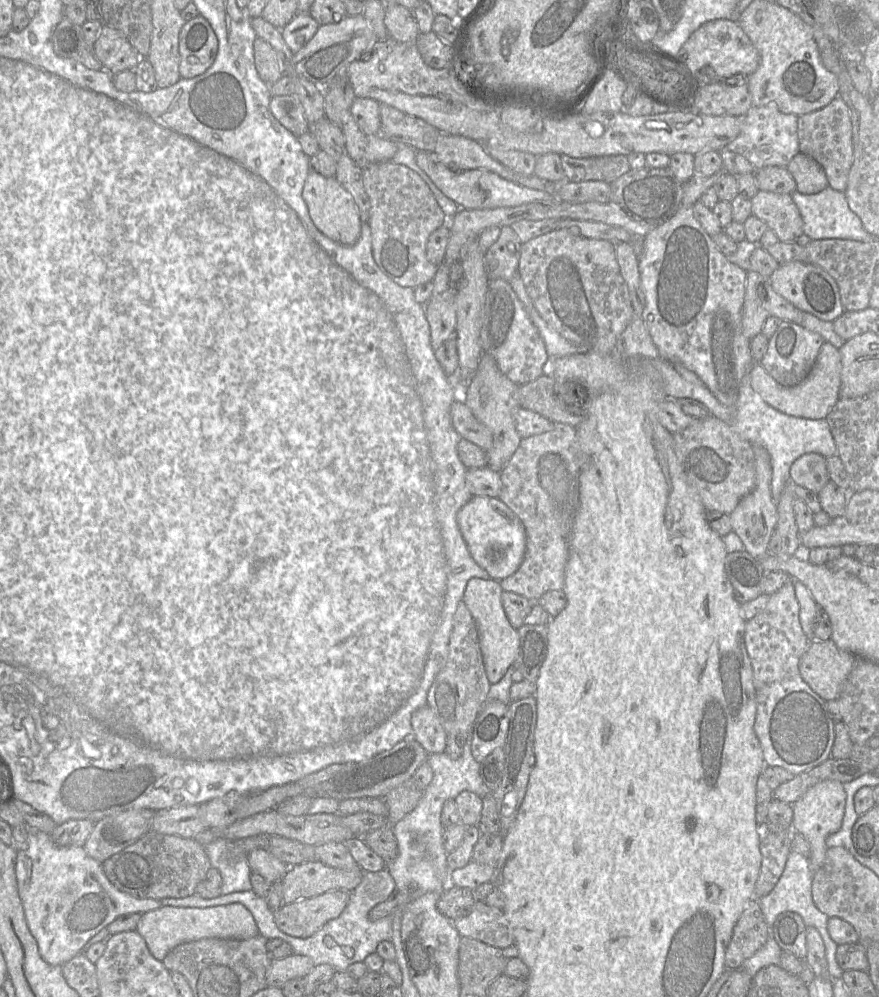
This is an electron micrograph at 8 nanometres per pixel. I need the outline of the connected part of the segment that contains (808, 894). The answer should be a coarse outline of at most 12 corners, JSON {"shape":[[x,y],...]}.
{"shape":[[789,852],[773,890],[756,900],[771,926],[783,912],[798,913],[825,946],[829,976],[842,978],[829,917],[812,899],[809,860]]}

